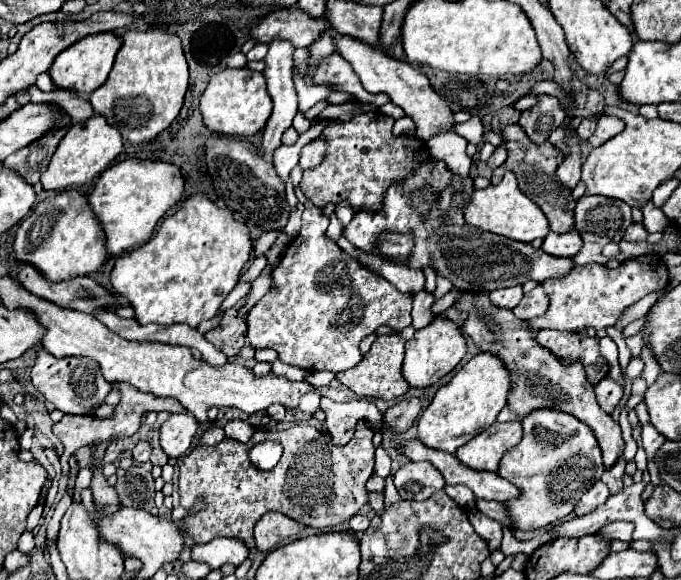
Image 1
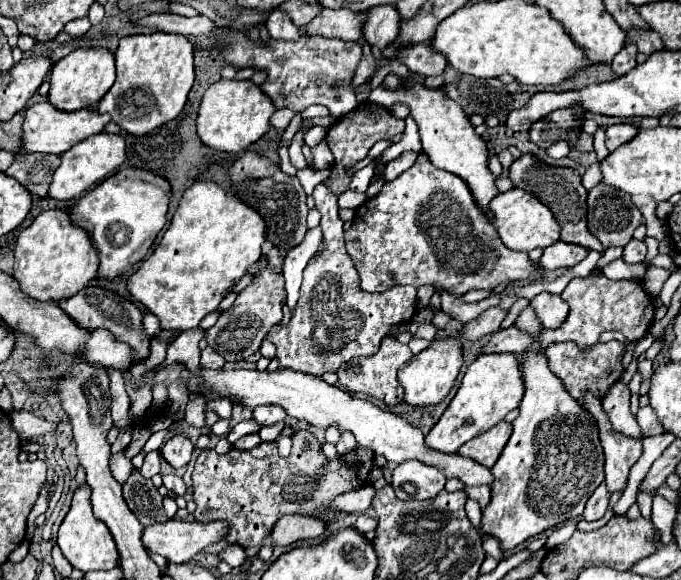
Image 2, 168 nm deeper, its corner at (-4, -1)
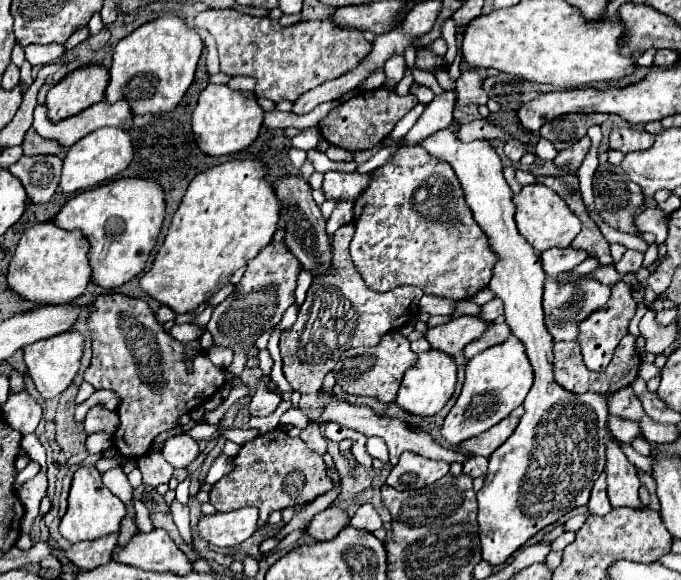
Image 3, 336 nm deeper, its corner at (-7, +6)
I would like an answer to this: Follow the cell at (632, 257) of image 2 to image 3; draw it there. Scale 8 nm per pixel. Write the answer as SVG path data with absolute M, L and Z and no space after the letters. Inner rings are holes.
M628 249L628 251L624 253L624 257L622 257L614 267L616 267L616 271L618 271L620 275L624 275L624 273L636 271L636 269L642 265L642 261L644 261L644 253L642 253L642 251Z

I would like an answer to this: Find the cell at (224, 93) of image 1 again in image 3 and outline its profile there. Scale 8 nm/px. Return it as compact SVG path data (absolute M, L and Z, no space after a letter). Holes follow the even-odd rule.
M210 83L198 99L198 105L192 113L192 131L198 147L212 157L230 155L246 149L260 133L264 121L264 111L256 101L252 91L236 91L228 85Z

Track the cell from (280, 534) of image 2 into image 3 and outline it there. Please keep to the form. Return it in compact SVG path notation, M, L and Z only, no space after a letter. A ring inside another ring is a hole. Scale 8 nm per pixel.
M330 505L328 509L312 517L312 521L306 527L306 533L316 541L328 541L336 537L336 533L340 533L340 529L346 523L348 523L348 515L342 509Z

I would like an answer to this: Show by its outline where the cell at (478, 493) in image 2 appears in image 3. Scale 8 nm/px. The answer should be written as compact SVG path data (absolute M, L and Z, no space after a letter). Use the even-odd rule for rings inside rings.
M472 457L464 463L464 473L470 475L472 479L486 477L486 471L488 471L488 459L486 457Z

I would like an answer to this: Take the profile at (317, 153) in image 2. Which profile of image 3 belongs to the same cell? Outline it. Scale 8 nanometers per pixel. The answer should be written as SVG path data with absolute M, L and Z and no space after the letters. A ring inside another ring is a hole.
M330 145L330 147L326 149L326 155L328 155L332 161L352 161L352 153L350 153L350 151L346 151L346 149L342 149L342 147L334 147L334 145Z

